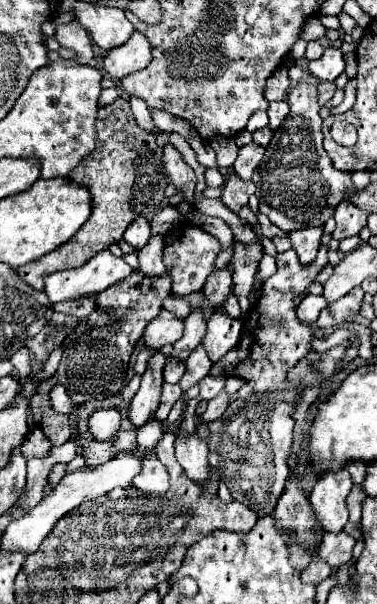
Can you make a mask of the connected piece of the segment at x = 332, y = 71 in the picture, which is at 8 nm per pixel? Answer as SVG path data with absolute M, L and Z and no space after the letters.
M327 48L325 54L317 60L309 62L309 72L317 76L321 82L333 82L337 76L345 72L345 58L341 48Z

